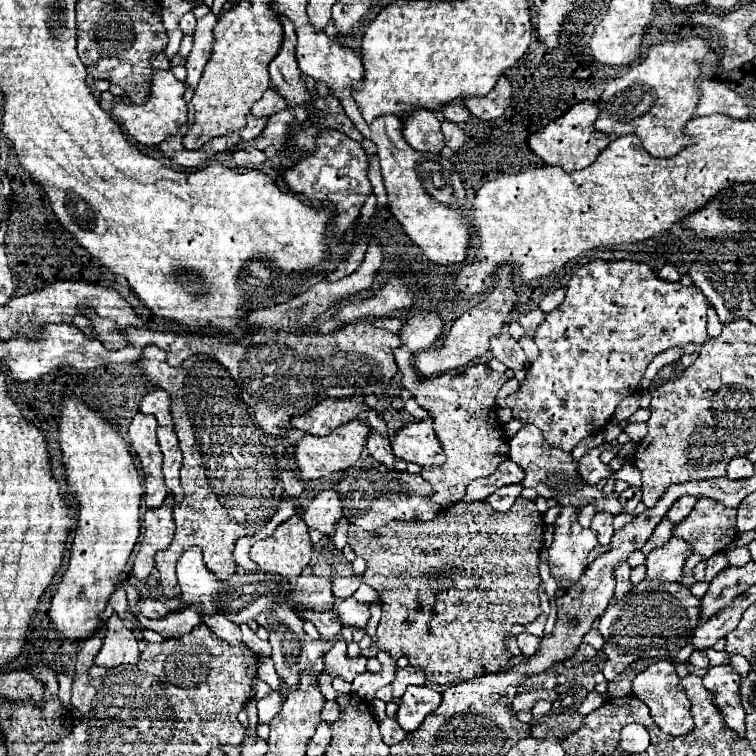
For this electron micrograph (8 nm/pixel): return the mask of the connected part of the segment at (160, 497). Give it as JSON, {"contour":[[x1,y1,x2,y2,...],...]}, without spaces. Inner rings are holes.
{"contour":[[151,474,151,478,147,478,147,508,159,508,165,500,167,486,163,482,163,474]]}

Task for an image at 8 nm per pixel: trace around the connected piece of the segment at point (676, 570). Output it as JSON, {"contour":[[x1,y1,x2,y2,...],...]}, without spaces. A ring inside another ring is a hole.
{"contour":[[671,538,669,544,653,550,647,556,647,578,649,580,657,578,661,582,681,580,685,560,691,554,693,554,693,546,689,542,685,542,683,538]]}

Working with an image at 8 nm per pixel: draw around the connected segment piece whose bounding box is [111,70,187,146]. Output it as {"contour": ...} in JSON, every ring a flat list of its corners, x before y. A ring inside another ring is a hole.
{"contour":[[155,70,153,96,143,106,119,102,119,104,113,106,111,116,117,118,117,122,123,126,123,130,129,136,133,136,139,144,159,146,169,136,175,136,177,130,183,124,187,124,187,104,183,100,183,94,185,94,185,84,183,82,179,82,169,70,167,72,165,70]]}

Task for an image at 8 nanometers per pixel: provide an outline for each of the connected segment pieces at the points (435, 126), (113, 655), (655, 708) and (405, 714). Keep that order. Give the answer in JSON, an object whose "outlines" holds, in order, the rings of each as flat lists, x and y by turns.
{"outlines":[[[417,110,403,122,403,138,413,150,439,154,445,146,441,120,431,110]],[[113,614,107,622,107,632,103,638,103,646,95,656,97,666,115,668,121,664,137,664,139,662,139,642,135,632,125,628,123,620]],[[665,660,655,662,645,672,637,674,633,680,633,694,649,706,651,718,665,734,683,736,687,732,693,732,695,722,691,718,691,702,687,700,687,694,679,684,679,676,675,674,675,666,671,662,665,662]],[[409,686,399,702,397,722,405,732,413,732,429,712,441,704,441,694,429,686]]]}

